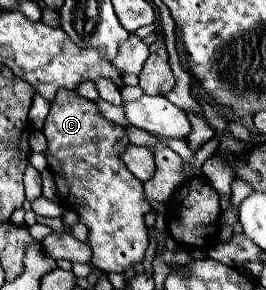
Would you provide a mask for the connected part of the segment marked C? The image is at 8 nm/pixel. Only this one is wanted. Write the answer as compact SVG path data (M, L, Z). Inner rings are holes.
M61 89L61 91L57 91L57 97L51 103L51 111L47 115L43 135L47 137L45 157L49 163L49 171L55 177L57 193L65 201L67 209L77 211L79 221L83 225L87 225L87 229L91 231L89 241L87 241L87 245L93 249L91 263L105 273L123 273L127 267L143 261L150 240L143 217L145 217L145 213L153 211L153 207L149 205L149 201L143 195L143 183L123 165L121 153L129 145L125 129L119 127L117 123L107 121L101 115L97 103L77 95L75 91Z

